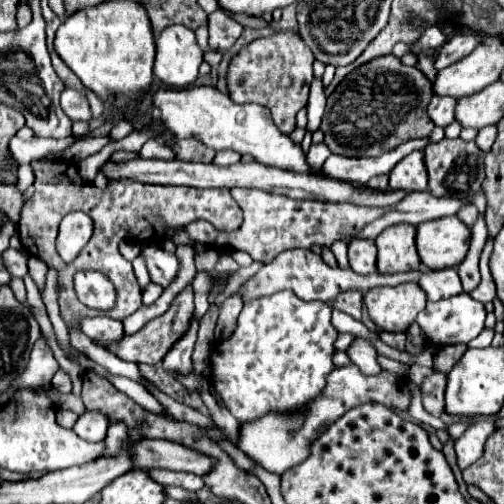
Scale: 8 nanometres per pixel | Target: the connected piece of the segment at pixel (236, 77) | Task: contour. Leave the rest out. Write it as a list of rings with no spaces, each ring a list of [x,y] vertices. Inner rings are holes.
[[[276,32],[266,38],[256,38],[242,46],[230,60],[226,72],[228,94],[236,104],[254,102],[266,106],[278,130],[282,130],[282,134],[290,134],[294,130],[298,112],[308,104],[310,82],[314,80],[312,64],[312,50],[294,32]]]

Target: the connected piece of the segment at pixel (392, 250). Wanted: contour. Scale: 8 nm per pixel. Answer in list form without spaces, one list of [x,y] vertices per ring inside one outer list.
[[[396,224],[386,228],[378,238],[378,272],[396,274],[410,272],[422,266],[416,252],[416,226]]]

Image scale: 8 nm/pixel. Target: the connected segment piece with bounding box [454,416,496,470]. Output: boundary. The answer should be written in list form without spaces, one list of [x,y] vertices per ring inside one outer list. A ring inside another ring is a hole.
[[[490,416],[488,420],[480,422],[480,426],[470,426],[470,428],[460,436],[460,440],[454,442],[456,460],[458,460],[460,470],[468,468],[470,464],[474,464],[474,462],[482,456],[484,442],[486,442],[486,438],[494,432],[494,424],[496,424],[496,418]]]

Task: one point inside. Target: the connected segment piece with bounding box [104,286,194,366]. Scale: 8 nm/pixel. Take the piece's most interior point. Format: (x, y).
(148, 346)

